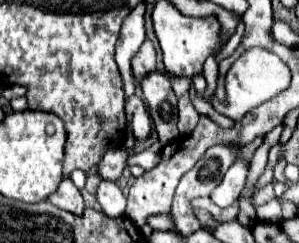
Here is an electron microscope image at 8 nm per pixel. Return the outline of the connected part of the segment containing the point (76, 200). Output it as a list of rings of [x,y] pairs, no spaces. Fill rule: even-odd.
[[[64,178],[62,184],[58,186],[58,190],[48,198],[54,206],[68,210],[72,214],[82,214],[84,212],[84,200],[80,190],[74,186],[74,182],[70,178]]]

